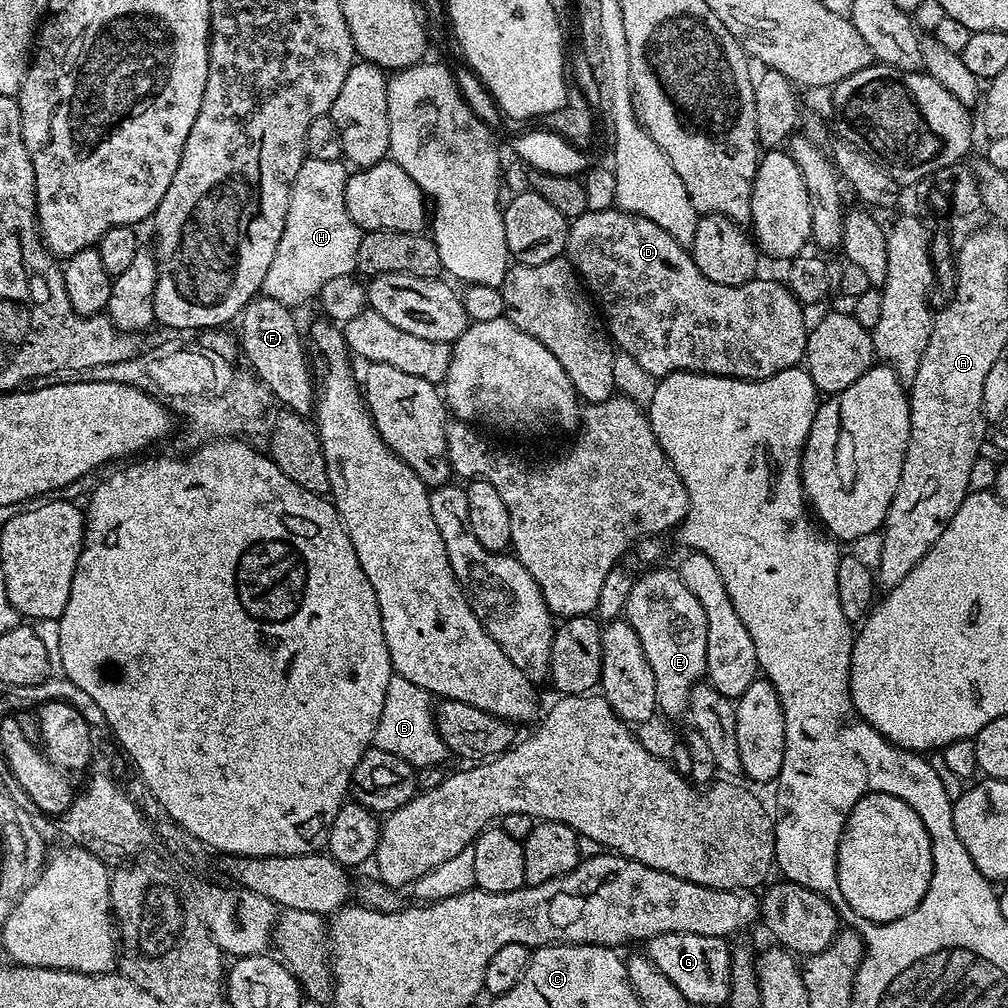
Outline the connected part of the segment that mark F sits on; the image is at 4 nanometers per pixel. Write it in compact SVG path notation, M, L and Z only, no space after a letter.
M257 295L238 317L238 348L252 363L251 371L274 393L277 401L283 407L306 416L315 409L316 386L308 369L308 356L304 353L304 340L300 337L295 314L291 307L274 298Z

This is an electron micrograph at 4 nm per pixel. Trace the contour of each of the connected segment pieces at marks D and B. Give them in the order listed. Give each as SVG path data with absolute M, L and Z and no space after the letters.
M616 206L601 212L586 211L568 225L566 256L572 261L577 276L586 285L591 299L598 305L613 345L623 355L634 358L634 362L638 362L638 366L642 366L646 374L663 378L675 372L702 372L705 376L729 376L735 380L765 380L782 370L797 367L804 359L810 324L809 321L804 321L805 309L800 301L792 297L792 291L787 286L781 281L779 284L776 280L760 280L761 278L747 280L745 284L738 286L722 286L718 282L710 282L710 278L706 278L706 274L702 274L702 270L698 270L698 266L692 261L691 251L650 218L637 216L635 212L625 212Z
M393 674L386 686L386 702L382 706L382 718L378 718L376 733L372 735L372 744L390 754L398 754L398 758L410 762L417 770L443 765L450 753L436 729L433 708L433 697L422 690L422 686L414 686L410 678Z

